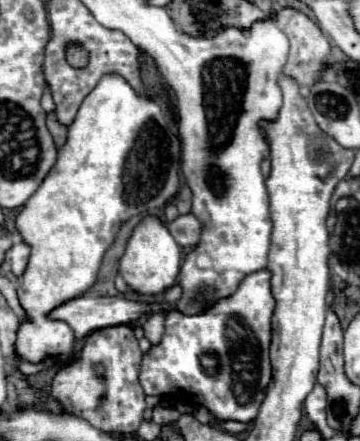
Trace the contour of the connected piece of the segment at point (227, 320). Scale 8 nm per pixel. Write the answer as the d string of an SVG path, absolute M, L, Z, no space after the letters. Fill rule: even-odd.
M260 270L246 276L234 296L218 300L202 314L186 316L176 310L166 314L160 344L154 344L140 364L144 394L174 400L190 398L210 410L216 420L252 422L258 416L264 390L272 376L268 358L272 312L274 296L270 290L270 272Z

